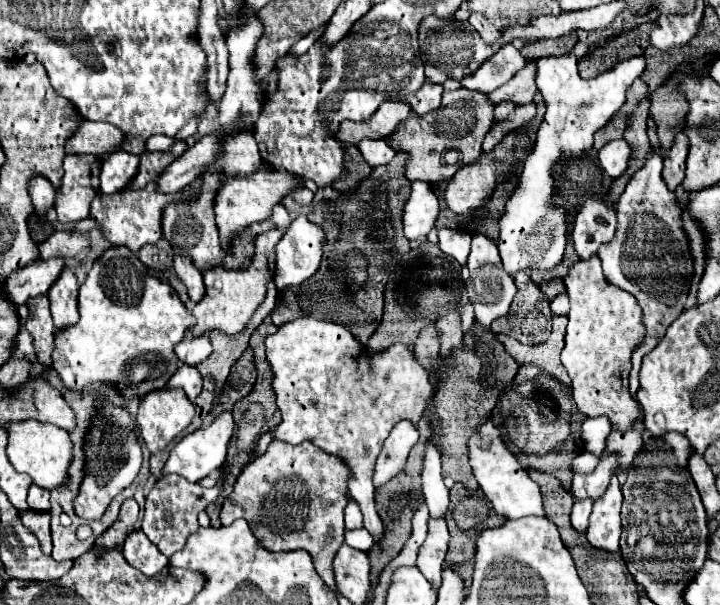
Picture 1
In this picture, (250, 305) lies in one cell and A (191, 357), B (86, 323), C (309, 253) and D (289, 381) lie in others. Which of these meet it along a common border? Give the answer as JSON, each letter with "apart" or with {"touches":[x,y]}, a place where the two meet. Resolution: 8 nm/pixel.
{"A":{"touches":[197,336]},"B":{"touches":[194,319]},"C":{"touches":[273,256]},"D":"apart"}

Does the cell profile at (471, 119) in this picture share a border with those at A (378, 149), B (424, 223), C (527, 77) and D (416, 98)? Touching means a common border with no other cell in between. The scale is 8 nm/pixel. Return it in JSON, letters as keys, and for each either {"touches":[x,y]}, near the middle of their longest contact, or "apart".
{"A":{"touches":[392,146]},"B":{"touches":[423,181]},"C":{"touches":[490,100]},"D":{"touches":[432,110]}}

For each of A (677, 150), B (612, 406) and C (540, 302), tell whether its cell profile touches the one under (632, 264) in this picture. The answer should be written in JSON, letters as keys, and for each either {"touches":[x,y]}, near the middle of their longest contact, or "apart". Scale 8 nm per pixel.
{"A":{"touches":[661,175]},"B":{"touches":[641,319]},"C":"apart"}

